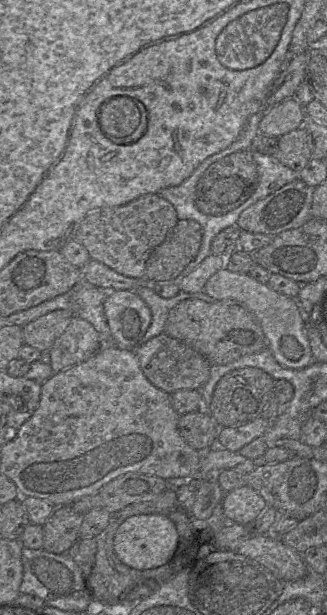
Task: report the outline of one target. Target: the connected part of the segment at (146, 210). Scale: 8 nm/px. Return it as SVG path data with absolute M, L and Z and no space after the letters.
M158 193L144 194L124 205L99 207L81 221L75 240L97 260L125 276L145 279L146 262L178 221L174 206Z

